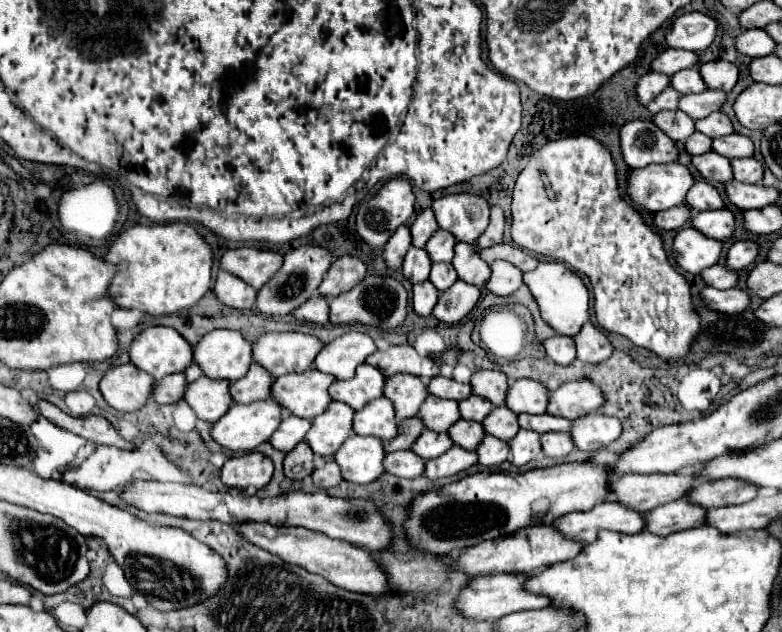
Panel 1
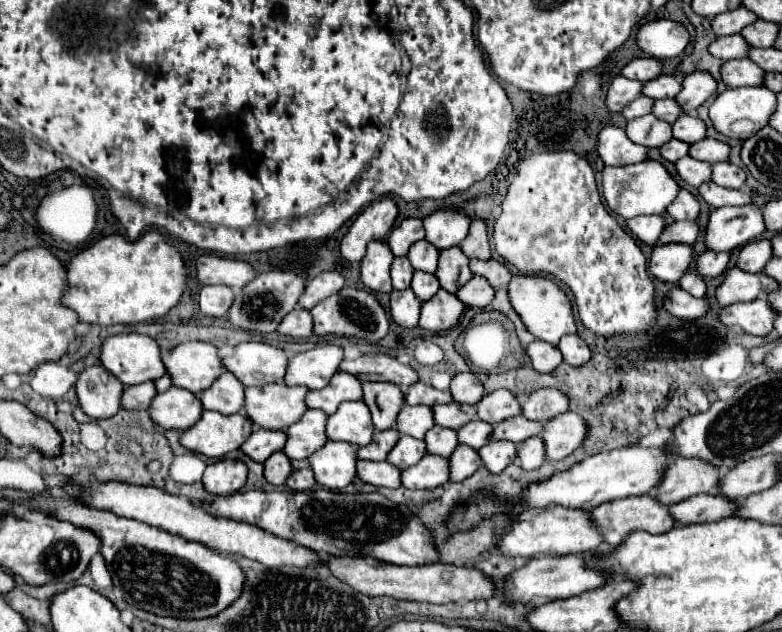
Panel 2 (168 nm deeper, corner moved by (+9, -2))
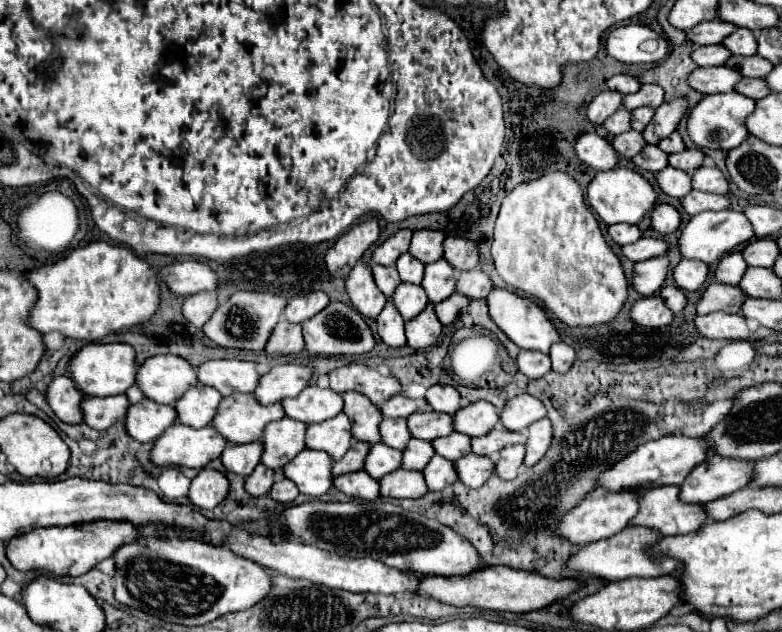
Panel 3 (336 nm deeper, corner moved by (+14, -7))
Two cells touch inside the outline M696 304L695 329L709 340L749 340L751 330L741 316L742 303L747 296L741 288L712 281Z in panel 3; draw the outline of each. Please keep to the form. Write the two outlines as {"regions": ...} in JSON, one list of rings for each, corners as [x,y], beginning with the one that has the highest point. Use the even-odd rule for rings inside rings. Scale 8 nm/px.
{"regions":[[[[712,281],[703,291],[695,307],[697,315],[710,314],[714,311],[739,314],[742,303],[747,297],[742,293],[741,288],[715,281]]],[[[714,311],[710,314],[696,315],[694,325],[699,335],[709,340],[748,341],[751,330],[746,322],[741,313]]]]}

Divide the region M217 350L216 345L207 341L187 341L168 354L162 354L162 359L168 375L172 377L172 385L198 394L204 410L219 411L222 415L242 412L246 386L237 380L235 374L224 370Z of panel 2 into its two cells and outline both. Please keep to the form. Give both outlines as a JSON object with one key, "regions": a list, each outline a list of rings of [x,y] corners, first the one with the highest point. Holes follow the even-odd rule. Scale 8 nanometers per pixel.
{"regions":[[[[187,341],[162,354],[164,367],[172,377],[172,385],[202,394],[224,371],[216,345],[207,341]]],[[[222,371],[215,383],[200,394],[204,410],[219,411],[222,415],[231,415],[244,410],[246,386],[237,380],[230,371]]]]}

